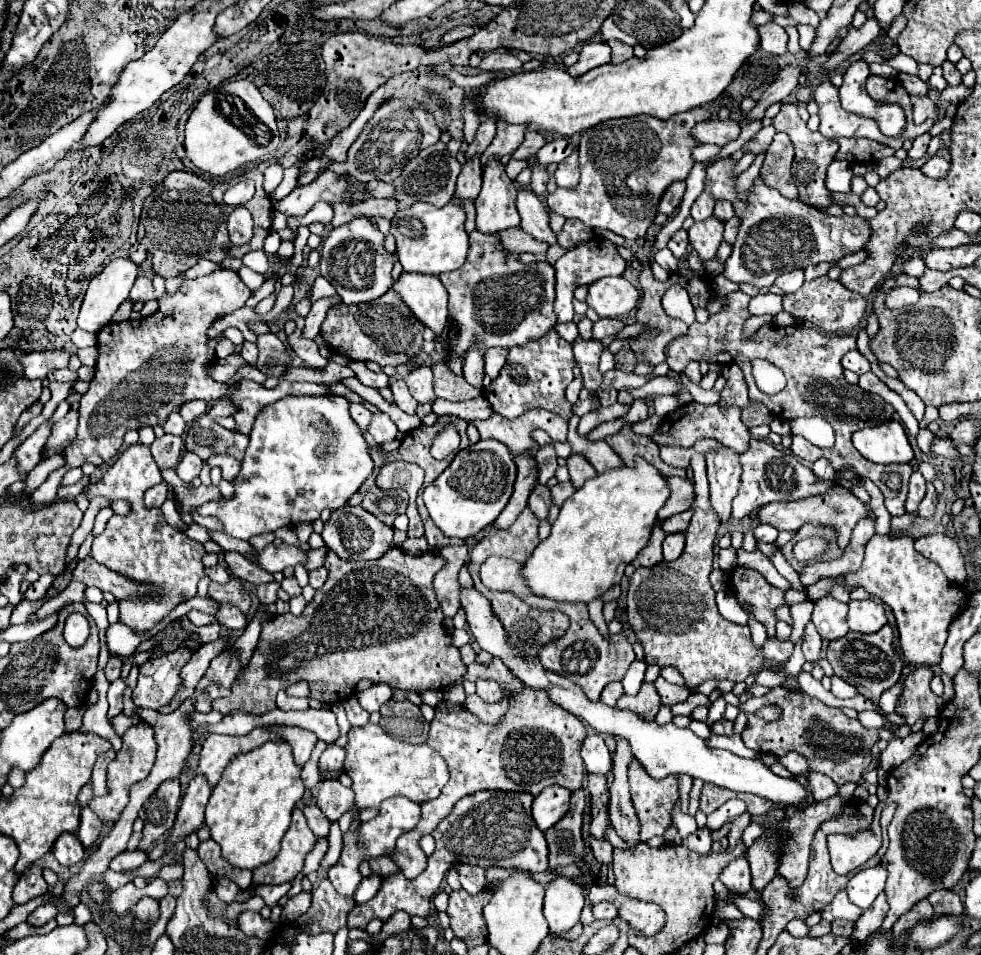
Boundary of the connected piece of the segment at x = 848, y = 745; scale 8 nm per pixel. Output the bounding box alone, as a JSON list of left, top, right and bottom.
[739,688,879,784]

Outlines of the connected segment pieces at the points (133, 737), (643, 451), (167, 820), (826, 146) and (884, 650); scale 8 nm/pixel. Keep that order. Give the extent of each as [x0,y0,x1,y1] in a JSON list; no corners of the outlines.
[[89,722,157,824],[605,424,687,476],[139,780,181,850],[773,104,839,206],[827,626,903,706]]

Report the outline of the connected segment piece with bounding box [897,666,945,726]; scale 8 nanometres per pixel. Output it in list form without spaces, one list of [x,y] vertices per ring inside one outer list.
[[[929,666],[913,668],[909,676],[905,678],[905,690],[897,702],[897,712],[907,718],[907,724],[915,724],[921,716],[931,718],[939,716],[939,712],[945,708],[945,700],[935,696],[929,688],[931,678],[935,676],[935,670]]]

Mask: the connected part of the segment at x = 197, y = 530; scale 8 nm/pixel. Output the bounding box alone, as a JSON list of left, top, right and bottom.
[185,524,209,544]

